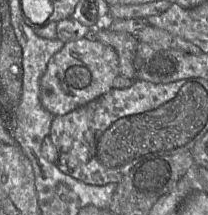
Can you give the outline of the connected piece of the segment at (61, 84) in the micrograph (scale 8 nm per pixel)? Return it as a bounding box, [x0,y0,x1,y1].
[40,36,119,115]

